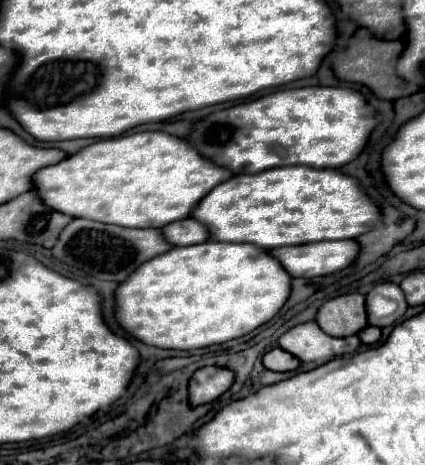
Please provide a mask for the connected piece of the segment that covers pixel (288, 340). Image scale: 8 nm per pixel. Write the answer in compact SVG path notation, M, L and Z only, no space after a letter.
M315 321L295 325L279 339L281 349L289 351L301 361L329 361L341 355L351 355L361 345L357 335L347 339L335 339L321 331Z

